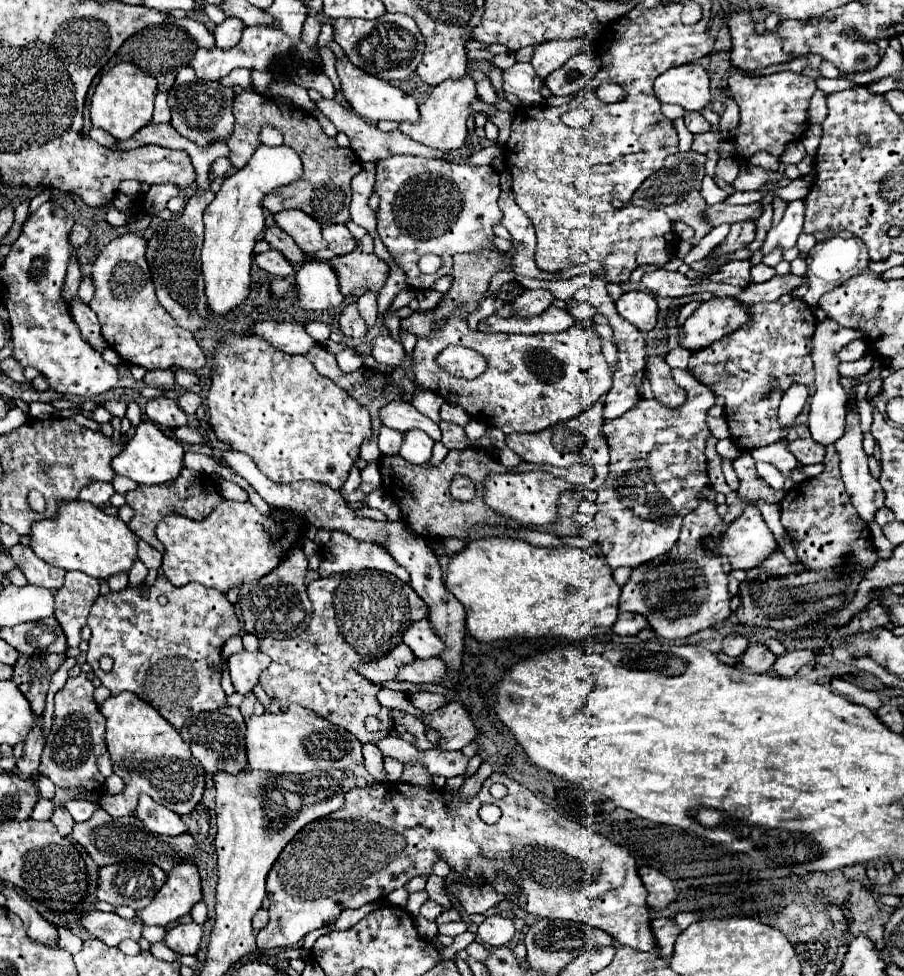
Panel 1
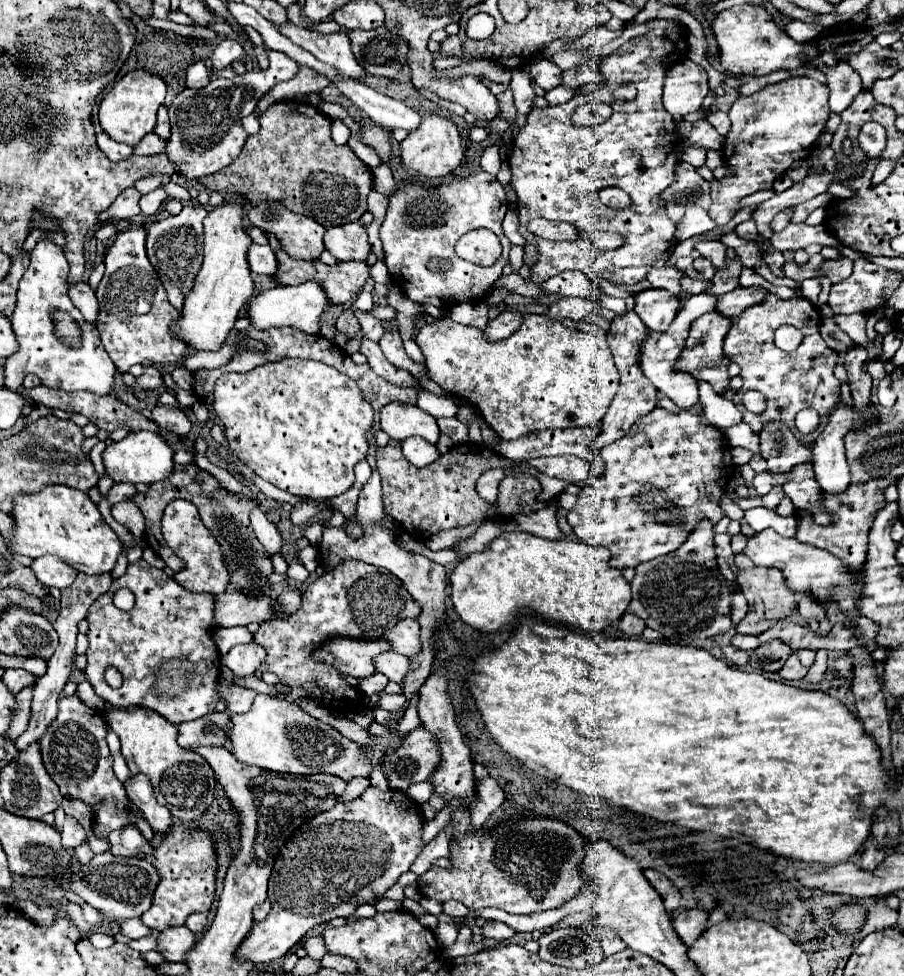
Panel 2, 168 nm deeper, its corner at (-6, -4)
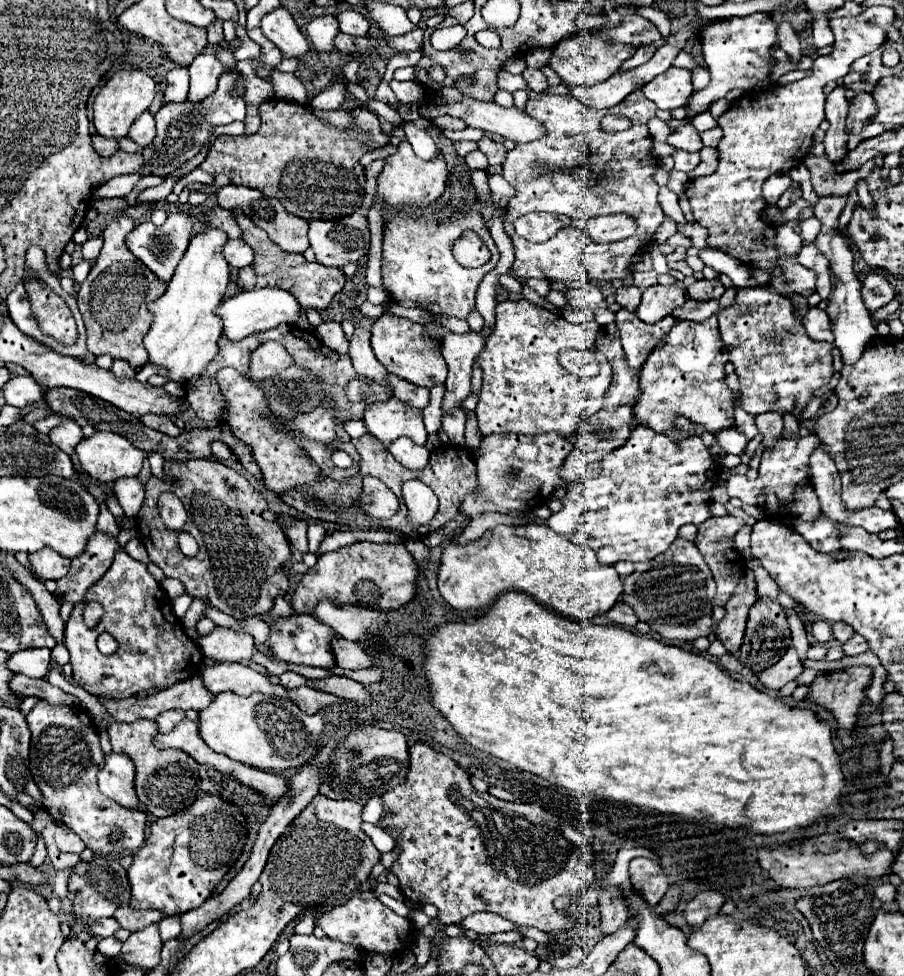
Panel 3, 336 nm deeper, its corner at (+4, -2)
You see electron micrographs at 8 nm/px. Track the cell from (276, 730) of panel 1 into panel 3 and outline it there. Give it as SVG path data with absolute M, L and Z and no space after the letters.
M218 692L212 704L200 710L198 734L206 744L232 760L244 762L248 766L278 772L286 768L300 768L306 760L316 756L320 748L320 734L324 730L324 716L304 714L294 702L264 696L254 692L252 696L238 696L236 692Z

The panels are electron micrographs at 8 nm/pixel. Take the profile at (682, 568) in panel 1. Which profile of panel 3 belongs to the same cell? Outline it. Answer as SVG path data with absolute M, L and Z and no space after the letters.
M676 538L668 552L656 556L652 562L634 564L634 574L624 584L622 600L634 608L638 618L654 632L670 640L694 642L712 632L712 598L716 582L708 564L694 542Z

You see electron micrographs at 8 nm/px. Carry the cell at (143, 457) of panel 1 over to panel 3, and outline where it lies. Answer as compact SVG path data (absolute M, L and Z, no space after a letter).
M94 432L76 446L76 456L92 478L114 484L122 476L138 476L146 452L140 452L126 438L112 432Z

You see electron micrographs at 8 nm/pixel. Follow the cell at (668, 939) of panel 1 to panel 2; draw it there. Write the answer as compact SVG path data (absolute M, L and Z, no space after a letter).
M702 910L680 912L680 916L672 920L672 928L678 934L678 938L684 942L684 946L692 946L696 938L708 928L708 914Z

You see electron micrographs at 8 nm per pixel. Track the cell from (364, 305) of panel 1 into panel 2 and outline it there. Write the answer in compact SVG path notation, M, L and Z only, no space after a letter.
M356 310L354 314L356 314L356 318L358 318L358 322L360 322L362 330L364 330L364 334L366 334L370 340L378 342L378 340L382 338L382 334L384 334L384 328L380 326L378 318L374 318L370 312L362 312L362 310Z

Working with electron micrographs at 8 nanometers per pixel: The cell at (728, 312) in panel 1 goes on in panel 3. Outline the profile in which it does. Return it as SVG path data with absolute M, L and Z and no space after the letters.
M716 316L704 322L676 322L668 336L650 352L644 368L640 368L640 396L634 404L634 424L644 424L654 432L672 436L672 440L698 436L696 432L674 430L678 416L688 418L710 434L734 428L734 398L724 382L726 362L728 354L724 354Z

